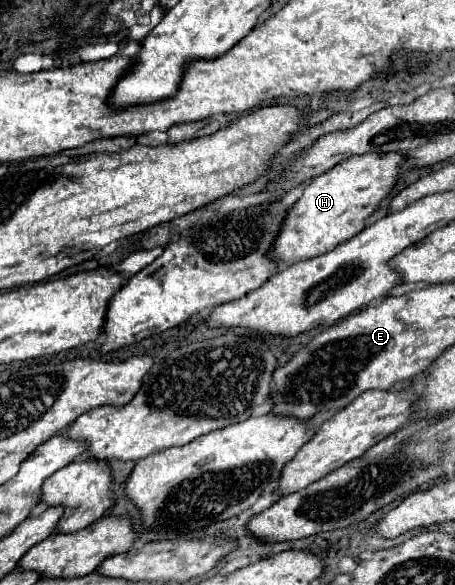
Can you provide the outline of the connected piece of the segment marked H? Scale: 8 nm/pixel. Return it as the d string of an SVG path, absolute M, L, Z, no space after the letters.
M396 152L390 154L362 154L344 160L330 172L314 178L304 194L288 210L278 236L272 242L268 256L284 266L326 254L338 244L356 236L368 216L372 216L380 202L390 194L404 158Z

